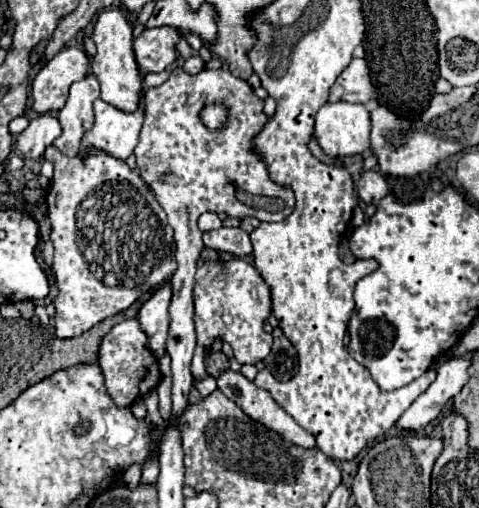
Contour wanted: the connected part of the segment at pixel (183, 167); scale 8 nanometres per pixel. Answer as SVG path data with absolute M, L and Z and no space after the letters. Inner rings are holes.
M176 67L168 81L164 81L160 87L152 87L146 91L144 95L144 125L140 131L140 143L136 145L136 161L138 161L138 171L140 177L148 183L148 187L152 189L152 193L156 195L156 201L160 203L160 207L166 211L168 215L168 223L174 229L174 241L176 241L176 261L178 261L178 269L172 275L170 283L172 283L172 301L168 307L170 313L170 335L168 335L168 355L172 359L172 401L174 401L174 417L178 417L186 405L188 405L188 393L190 387L194 383L194 377L190 373L190 361L196 349L196 329L194 329L194 295L192 295L192 287L194 287L194 273L196 273L196 263L200 259L200 251L204 249L202 243L202 235L200 229L196 225L198 217L206 211L214 211L220 213L224 211L230 217L256 217L260 221L284 221L296 205L296 197L292 195L290 187L272 183L270 175L268 175L268 165L264 163L264 157L254 149L252 141L256 139L256 135L262 131L262 127L268 123L268 115L264 113L264 101L256 97L256 93L252 91L252 87L244 81L244 79L236 79L226 67L222 69L204 69L196 75L186 73L182 67ZM212 103L222 103L226 105L228 117L226 117L226 125L222 129L208 129L204 127L202 119L200 119L200 111L206 105ZM240 187L246 193L252 195L260 195L260 197L270 197L276 199L272 203L272 211L266 209L254 209L248 207L244 203L240 203L236 199L236 189Z

